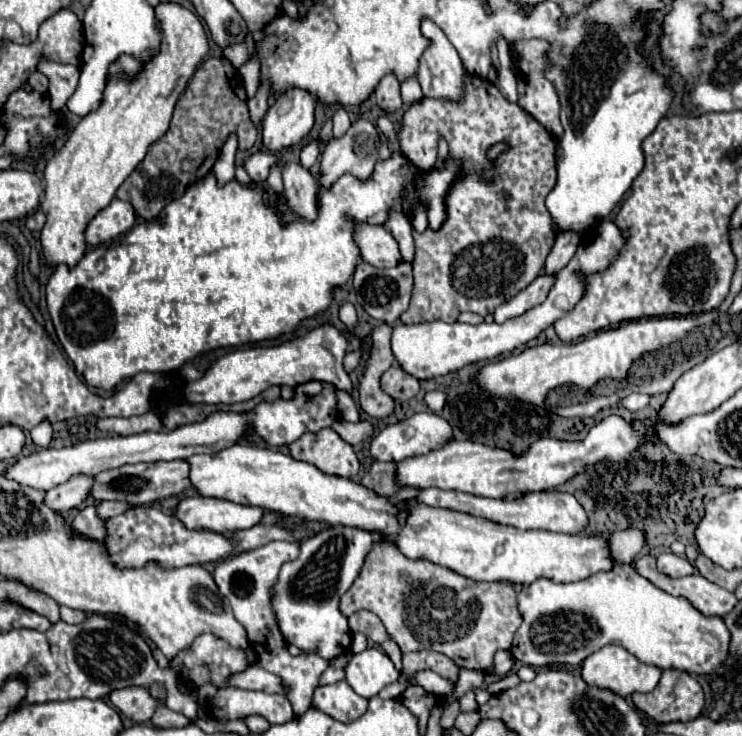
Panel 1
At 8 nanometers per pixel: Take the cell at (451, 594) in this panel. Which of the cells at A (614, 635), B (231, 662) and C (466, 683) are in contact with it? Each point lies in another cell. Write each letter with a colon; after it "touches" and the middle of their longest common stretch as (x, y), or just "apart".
A: touches (520, 618)
B: apart
C: touches (475, 670)

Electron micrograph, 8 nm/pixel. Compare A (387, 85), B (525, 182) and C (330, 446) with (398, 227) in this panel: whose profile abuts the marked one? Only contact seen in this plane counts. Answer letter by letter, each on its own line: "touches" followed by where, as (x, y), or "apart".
A: apart
B: touches (414, 246)
C: apart

